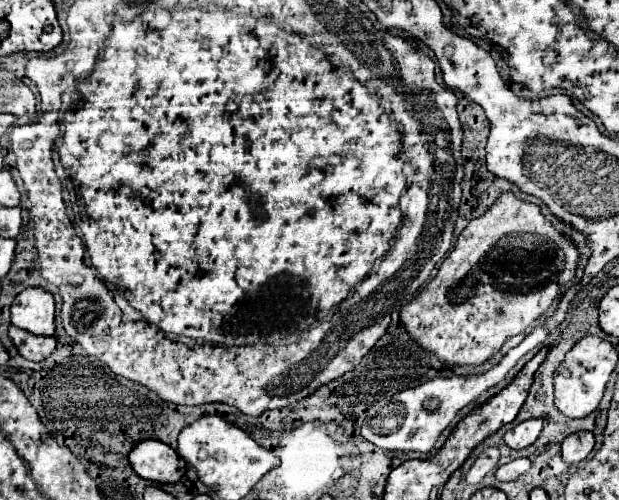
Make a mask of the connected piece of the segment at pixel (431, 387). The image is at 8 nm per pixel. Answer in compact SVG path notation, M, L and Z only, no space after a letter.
M578 284L572 286L562 298L560 298L560 304L556 308L556 312L538 328L534 328L516 348L512 348L496 366L492 366L488 372L484 374L476 374L476 376L448 376L448 378L434 378L434 380L428 380L416 388L408 388L408 390L402 390L398 394L392 396L392 400L374 416L374 418L368 418L360 430L362 438L372 442L374 446L378 448L384 448L384 450L398 450L398 452L410 452L410 450L416 450L416 452L424 452L428 454L432 448L434 448L434 442L438 440L438 436L442 434L442 430L450 424L450 420L458 414L458 410L462 410L464 406L468 406L470 402L474 402L484 390L488 390L490 386L496 386L500 380L504 380L504 376L514 368L514 364L526 354L530 352L534 346L542 344L546 334L556 328L564 316L566 316L566 310L568 310L568 304L570 300L578 294Z

